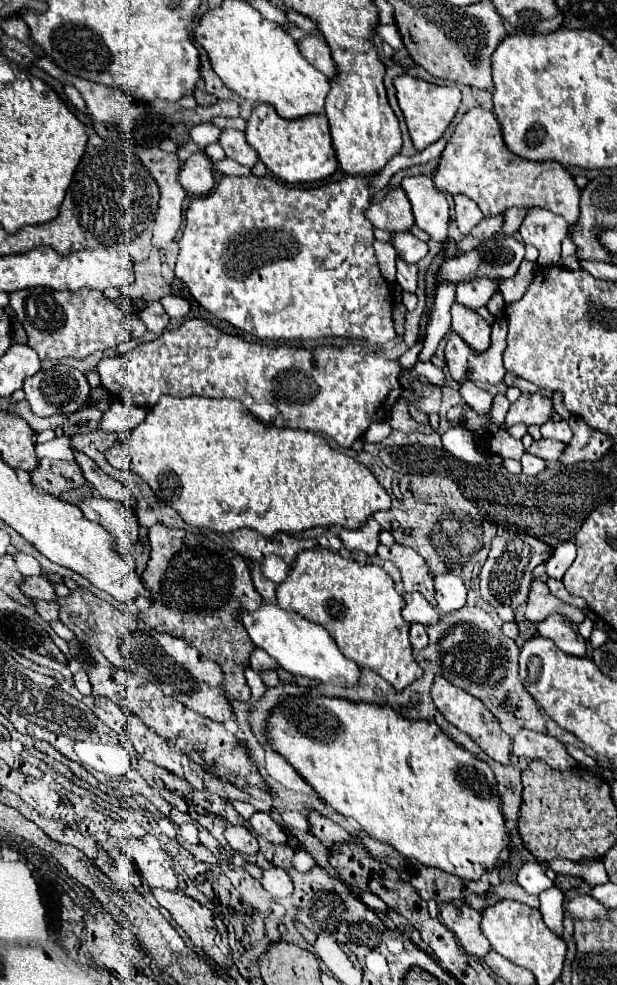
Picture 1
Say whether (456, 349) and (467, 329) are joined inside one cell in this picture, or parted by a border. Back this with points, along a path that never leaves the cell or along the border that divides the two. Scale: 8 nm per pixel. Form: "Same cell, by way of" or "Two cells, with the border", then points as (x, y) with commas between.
Two cells, with the border (452, 332), (457, 333), (471, 347), (471, 350), (473, 350), (473, 352), (476, 352), (477, 354), (482, 354), (485, 353), (491, 346), (491, 326)

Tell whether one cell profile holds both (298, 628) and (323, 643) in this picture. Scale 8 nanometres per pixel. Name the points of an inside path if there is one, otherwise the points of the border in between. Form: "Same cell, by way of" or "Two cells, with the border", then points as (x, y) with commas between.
Same cell, by way of (309, 635)

